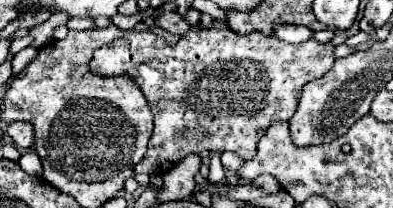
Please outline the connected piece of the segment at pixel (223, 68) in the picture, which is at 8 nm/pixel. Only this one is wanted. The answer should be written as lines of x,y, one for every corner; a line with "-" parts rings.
213,22
209,28
203,28
201,24
193,26
187,34
181,36
177,44
167,44
165,38
153,32
127,32
123,38
105,44
93,52
93,72
99,76
129,74
135,78
155,118
155,128
147,146
147,154
135,166
135,174
163,176
191,152
201,154
205,150
231,150
243,160
251,160
255,156
255,146
259,138
265,134
271,122
289,120
297,108
303,86
311,80
321,78
333,66
333,50
335,46
331,42
319,44
315,40
307,40
303,44
287,44
277,36
263,36
259,32
239,36
223,24

